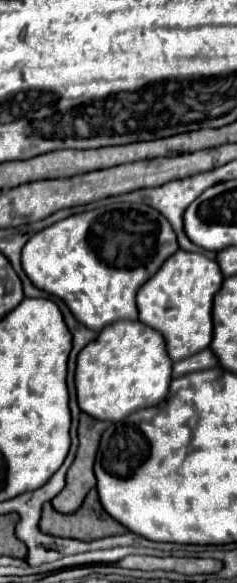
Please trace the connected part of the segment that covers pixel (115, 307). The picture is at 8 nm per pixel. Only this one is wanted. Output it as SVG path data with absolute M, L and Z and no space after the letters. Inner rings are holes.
M114 202L102 208L68 216L34 234L34 238L30 238L22 250L22 266L34 286L62 298L80 324L100 332L104 326L118 320L138 320L136 294L140 286L148 282L148 278L152 278L152 274L160 270L160 266L178 250L180 246L176 234L170 222L158 214L158 210L146 204Z

